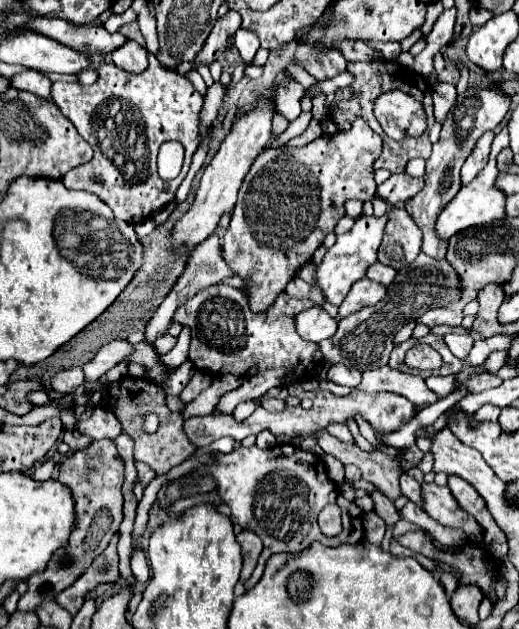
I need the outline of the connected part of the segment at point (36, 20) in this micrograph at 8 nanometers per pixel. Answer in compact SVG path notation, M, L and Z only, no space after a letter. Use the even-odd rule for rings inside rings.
M30 17L28 29L36 29L36 33L44 33L58 43L88 55L114 51L126 41L122 33L108 33L98 25L70 25L60 17Z

